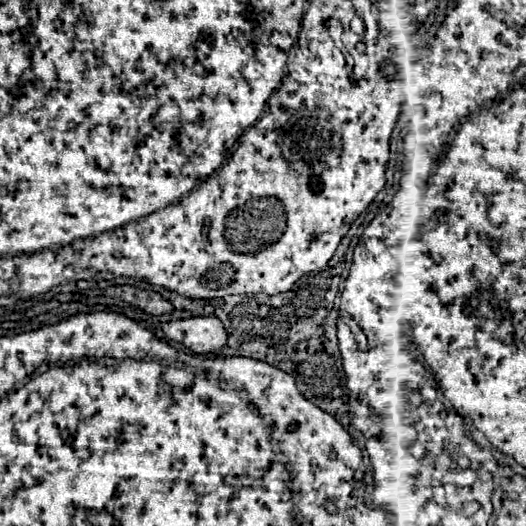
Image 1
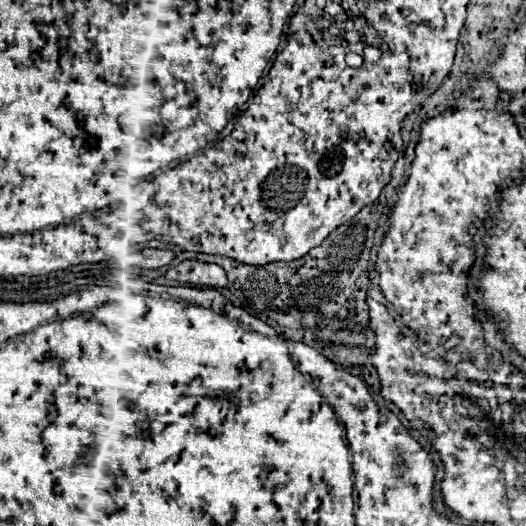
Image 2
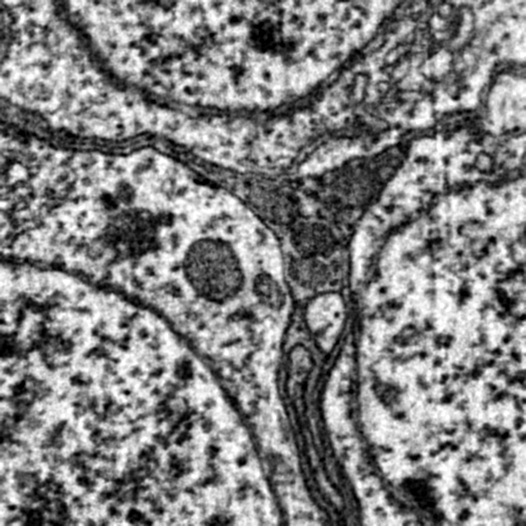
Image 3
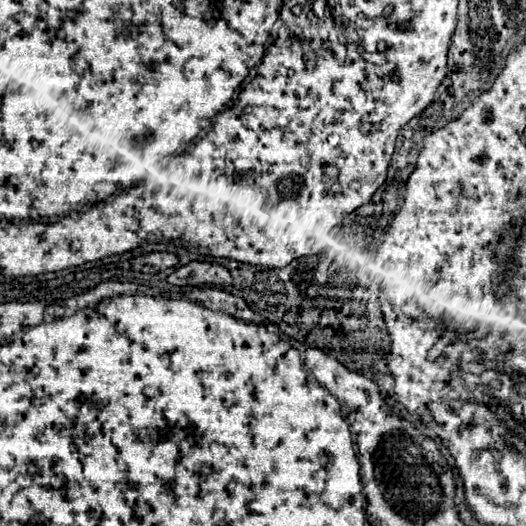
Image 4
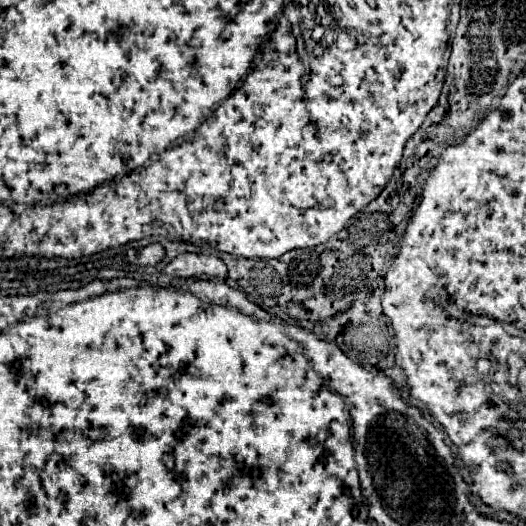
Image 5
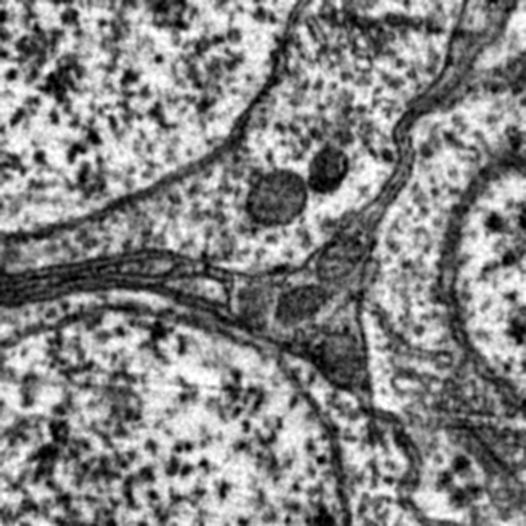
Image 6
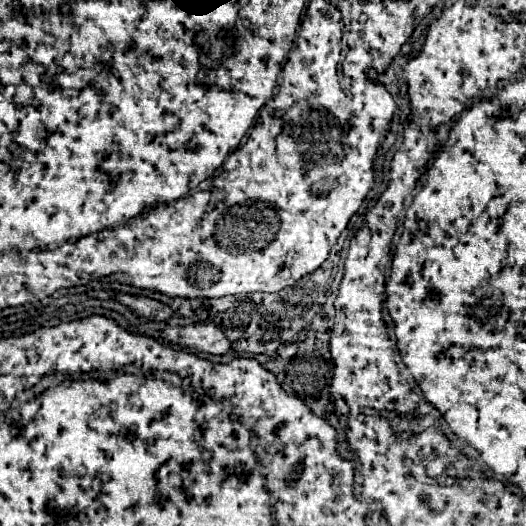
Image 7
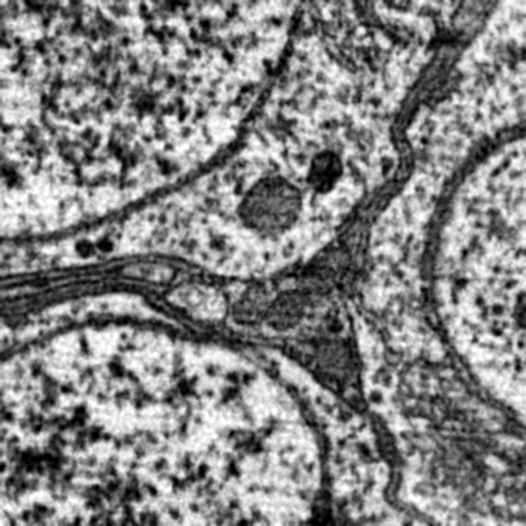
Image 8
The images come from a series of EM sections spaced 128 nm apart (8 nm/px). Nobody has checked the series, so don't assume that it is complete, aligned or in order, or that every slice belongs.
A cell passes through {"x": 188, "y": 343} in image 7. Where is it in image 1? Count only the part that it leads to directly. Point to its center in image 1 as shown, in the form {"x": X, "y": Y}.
{"x": 202, "y": 334}

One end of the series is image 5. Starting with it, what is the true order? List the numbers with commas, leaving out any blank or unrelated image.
5, 4, 2, 6, 8, 3, 1, 7

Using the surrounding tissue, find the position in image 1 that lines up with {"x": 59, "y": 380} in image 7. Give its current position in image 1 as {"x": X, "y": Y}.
{"x": 59, "y": 385}

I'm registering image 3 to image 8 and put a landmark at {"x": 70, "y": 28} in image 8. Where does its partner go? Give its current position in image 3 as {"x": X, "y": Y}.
{"x": 57, "y": 487}

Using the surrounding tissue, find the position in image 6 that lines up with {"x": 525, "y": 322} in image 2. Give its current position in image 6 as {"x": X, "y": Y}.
{"x": 524, "y": 327}

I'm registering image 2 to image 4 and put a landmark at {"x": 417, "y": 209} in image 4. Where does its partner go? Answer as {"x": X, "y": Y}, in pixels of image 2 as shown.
{"x": 423, "y": 207}

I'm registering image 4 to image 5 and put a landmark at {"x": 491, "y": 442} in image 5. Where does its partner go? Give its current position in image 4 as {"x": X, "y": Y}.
{"x": 496, "y": 445}

